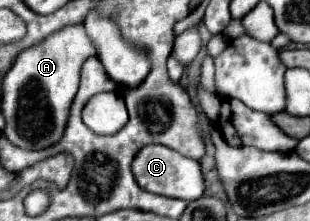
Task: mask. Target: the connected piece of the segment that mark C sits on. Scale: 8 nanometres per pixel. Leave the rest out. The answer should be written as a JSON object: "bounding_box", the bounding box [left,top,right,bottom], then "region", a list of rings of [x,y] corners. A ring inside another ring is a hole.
{"bounding_box":[132,145,204,201],"region":[[[146,145],[138,151],[132,163],[132,173],[138,181],[138,185],[150,193],[174,197],[174,199],[184,199],[184,201],[194,201],[202,197],[204,193],[204,177],[200,171],[200,163],[194,159],[188,159],[174,149],[168,149],[164,145]]]}

